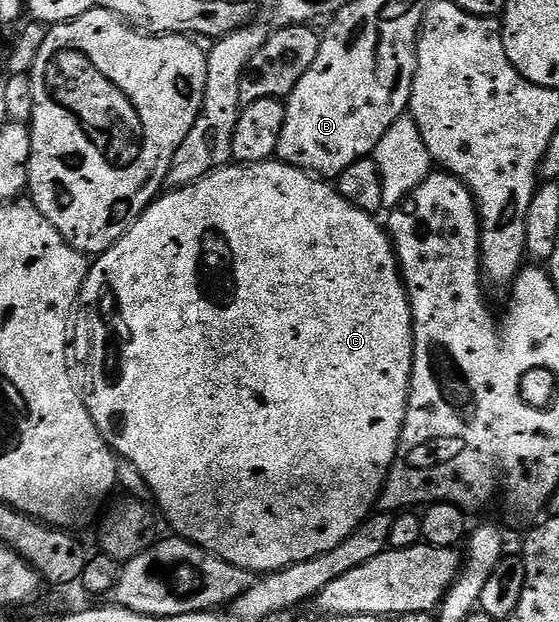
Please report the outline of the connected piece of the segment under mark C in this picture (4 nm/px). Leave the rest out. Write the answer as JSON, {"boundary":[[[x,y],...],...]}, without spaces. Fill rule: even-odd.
{"boundary":[[[273,159],[273,160],[271,160],[271,161],[259,161],[259,162],[258,162],[258,163],[254,163],[254,164],[253,164],[253,165],[242,165],[242,164],[239,164],[239,163],[229,163],[229,164],[227,164],[227,165],[225,165],[225,166],[224,166],[224,168],[223,168],[223,169],[215,169],[215,171],[214,171],[214,172],[213,172],[213,173],[211,173],[211,174],[210,174],[210,175],[206,175],[206,176],[205,176],[205,177],[203,177],[203,178],[202,178],[202,179],[198,179],[198,180],[197,180],[197,181],[195,181],[195,183],[193,183],[193,185],[187,185],[187,186],[186,186],[186,187],[182,187],[182,188],[181,188],[181,189],[173,189],[173,190],[171,190],[171,191],[168,191],[168,192],[165,192],[165,193],[164,193],[164,194],[163,194],[163,195],[160,195],[160,196],[157,196],[157,198],[156,198],[156,200],[155,200],[155,201],[153,201],[153,202],[152,202],[152,204],[151,204],[151,205],[149,205],[149,207],[148,207],[148,209],[147,209],[147,210],[146,210],[146,211],[145,211],[145,213],[144,213],[144,214],[142,214],[142,216],[141,216],[141,217],[140,217],[140,218],[139,218],[139,219],[138,219],[138,220],[137,220],[137,221],[136,221],[136,222],[134,222],[134,224],[133,224],[133,225],[132,225],[132,226],[131,226],[131,227],[129,227],[129,229],[128,229],[128,230],[127,230],[127,231],[126,231],[126,235],[122,235],[122,239],[118,239],[118,243],[114,243],[114,244],[113,244],[113,245],[111,245],[111,247],[110,247],[110,248],[109,248],[109,249],[107,249],[107,251],[105,251],[105,252],[104,252],[104,253],[101,253],[101,254],[99,254],[99,256],[97,256],[97,257],[96,257],[96,258],[95,258],[95,260],[93,260],[93,261],[92,261],[92,262],[91,262],[91,265],[90,265],[90,268],[89,268],[89,270],[88,270],[88,277],[87,277],[87,278],[86,278],[86,279],[85,279],[85,280],[84,280],[84,293],[85,293],[85,294],[89,294],[89,295],[91,295],[91,296],[97,296],[97,295],[102,295],[102,296],[104,296],[104,297],[105,297],[105,298],[107,298],[107,299],[109,299],[109,300],[111,300],[111,303],[112,303],[112,311],[111,311],[111,314],[112,314],[112,318],[113,318],[113,319],[114,319],[114,323],[118,323],[118,327],[122,327],[122,331],[123,331],[123,332],[124,332],[124,333],[125,333],[125,334],[126,334],[126,344],[124,344],[124,369],[123,369],[123,370],[122,370],[122,384],[121,384],[121,385],[120,385],[120,386],[119,386],[119,387],[117,387],[117,388],[116,388],[116,389],[109,389],[109,390],[108,390],[108,392],[107,392],[107,393],[98,393],[98,394],[97,394],[97,395],[96,395],[96,399],[95,399],[95,400],[94,400],[94,401],[91,401],[91,402],[89,402],[89,405],[88,405],[88,406],[89,406],[89,409],[91,409],[91,410],[92,410],[92,412],[93,412],[93,414],[94,414],[94,416],[95,416],[95,418],[96,418],[96,424],[97,424],[97,425],[98,425],[98,426],[99,426],[99,428],[100,428],[100,429],[101,429],[101,432],[104,432],[104,433],[111,433],[111,432],[110,432],[110,431],[116,431],[116,430],[118,430],[118,429],[119,429],[119,427],[120,427],[120,435],[118,435],[118,436],[116,436],[116,437],[114,437],[114,436],[113,436],[113,437],[112,437],[112,438],[111,438],[111,441],[110,441],[110,444],[111,444],[111,446],[112,446],[112,448],[113,448],[113,450],[116,450],[116,451],[118,451],[118,453],[119,453],[119,456],[120,456],[120,457],[121,457],[121,458],[124,458],[124,459],[126,459],[126,460],[127,460],[127,461],[129,461],[129,462],[130,462],[130,463],[134,463],[134,467],[138,467],[138,471],[142,471],[142,479],[146,479],[146,483],[147,483],[147,484],[148,484],[148,492],[149,492],[149,494],[151,494],[151,496],[152,496],[152,497],[153,497],[153,498],[154,498],[154,497],[155,497],[155,496],[156,496],[156,501],[157,501],[157,503],[158,503],[158,504],[160,504],[160,509],[161,509],[161,511],[162,511],[162,512],[164,512],[164,513],[165,513],[165,515],[166,515],[166,516],[168,516],[168,521],[169,521],[169,523],[170,523],[170,524],[172,524],[172,525],[173,525],[173,527],[174,527],[174,528],[176,528],[176,529],[177,529],[177,531],[175,531],[175,532],[176,532],[176,533],[177,533],[177,534],[179,534],[179,536],[180,536],[180,537],[181,537],[181,538],[187,538],[187,539],[188,539],[188,540],[189,540],[189,541],[191,541],[191,542],[192,542],[192,543],[193,543],[193,544],[195,544],[195,545],[198,545],[198,546],[200,546],[200,547],[201,547],[201,548],[203,548],[203,549],[207,549],[207,550],[208,550],[208,551],[209,551],[209,552],[211,552],[211,553],[215,553],[215,554],[216,554],[216,555],[217,555],[217,556],[219,556],[219,557],[220,557],[220,558],[221,558],[221,559],[222,559],[222,560],[224,560],[224,561],[228,561],[228,562],[229,562],[229,563],[230,563],[230,564],[234,564],[234,565],[237,565],[237,566],[238,566],[238,567],[240,567],[240,568],[244,568],[244,569],[250,569],[250,570],[253,570],[253,571],[255,571],[255,572],[256,572],[256,573],[257,573],[257,574],[260,574],[260,575],[267,575],[267,574],[269,574],[269,573],[271,573],[271,572],[273,572],[273,571],[275,571],[275,570],[277,570],[277,569],[287,569],[287,568],[288,568],[288,566],[289,566],[289,565],[296,565],[296,564],[298,564],[298,563],[299,563],[299,562],[300,562],[300,561],[305,561],[305,560],[306,560],[306,559],[310,559],[310,558],[311,558],[311,557],[317,557],[317,555],[318,555],[318,554],[319,554],[319,553],[325,553],[325,552],[326,552],[326,551],[330,551],[330,550],[331,550],[331,549],[333,549],[333,548],[334,548],[334,547],[338,547],[338,543],[342,543],[342,542],[343,542],[343,541],[344,541],[344,540],[345,540],[345,539],[347,539],[347,538],[348,538],[348,537],[349,537],[349,536],[350,536],[350,534],[351,534],[351,533],[352,533],[352,532],[353,532],[353,531],[354,531],[354,530],[355,530],[355,529],[357,529],[357,528],[358,528],[358,527],[359,527],[359,526],[360,526],[360,524],[361,524],[361,523],[363,523],[363,521],[364,521],[364,518],[365,518],[365,517],[367,517],[367,516],[369,516],[369,514],[371,514],[371,513],[372,513],[372,512],[373,512],[373,509],[374,509],[374,506],[375,506],[375,505],[376,505],[376,504],[377,504],[377,501],[378,501],[378,498],[379,498],[379,496],[380,496],[380,494],[381,494],[381,492],[382,492],[382,490],[383,490],[383,488],[384,488],[384,483],[385,483],[385,480],[386,480],[386,478],[387,478],[387,475],[388,475],[388,471],[389,471],[389,469],[391,469],[391,468],[392,468],[392,461],[393,461],[393,459],[394,459],[394,458],[396,458],[396,449],[397,449],[397,448],[398,448],[398,446],[399,446],[399,445],[400,445],[400,433],[401,433],[401,431],[403,431],[403,429],[404,429],[404,420],[405,420],[405,419],[406,419],[406,411],[407,411],[407,410],[408,410],[408,388],[409,388],[409,387],[410,387],[410,383],[411,383],[411,382],[412,382],[412,346],[413,346],[413,344],[414,344],[414,338],[413,338],[413,335],[412,335],[412,305],[411,305],[411,303],[409,303],[409,302],[408,302],[408,290],[407,290],[407,289],[405,289],[405,287],[404,287],[404,279],[403,279],[403,277],[401,277],[401,275],[400,275],[400,271],[399,271],[399,268],[398,268],[398,262],[397,262],[397,260],[396,260],[396,250],[395,250],[395,248],[394,248],[394,246],[393,246],[393,243],[392,243],[392,238],[391,238],[391,237],[389,237],[389,236],[388,236],[388,234],[387,234],[387,232],[386,232],[386,229],[385,229],[385,226],[384,226],[384,225],[383,225],[383,224],[381,224],[381,222],[380,222],[380,225],[379,225],[379,223],[378,223],[378,222],[376,222],[376,220],[377,220],[377,218],[376,218],[376,217],[375,217],[375,216],[373,216],[373,214],[371,214],[371,213],[367,213],[367,212],[366,212],[366,211],[362,211],[362,210],[361,210],[361,209],[359,209],[359,208],[358,208],[358,207],[354,207],[354,206],[353,206],[353,205],[351,205],[351,204],[350,204],[350,203],[346,203],[346,199],[342,199],[342,195],[341,195],[341,194],[340,194],[340,190],[339,190],[339,188],[337,188],[337,186],[336,186],[336,185],[335,185],[335,184],[332,184],[332,183],[329,183],[329,182],[328,182],[328,181],[327,181],[327,180],[324,180],[324,179],[321,179],[321,178],[319,178],[319,177],[317,177],[317,176],[315,176],[315,175],[313,175],[313,174],[311,174],[311,173],[307,173],[307,172],[306,172],[306,170],[304,170],[304,169],[299,169],[299,168],[298,168],[298,167],[294,167],[294,166],[293,166],[293,165],[288,165],[288,164],[286,164],[286,163],[285,163],[285,161],[282,161],[282,160],[279,160],[279,159]]]}

